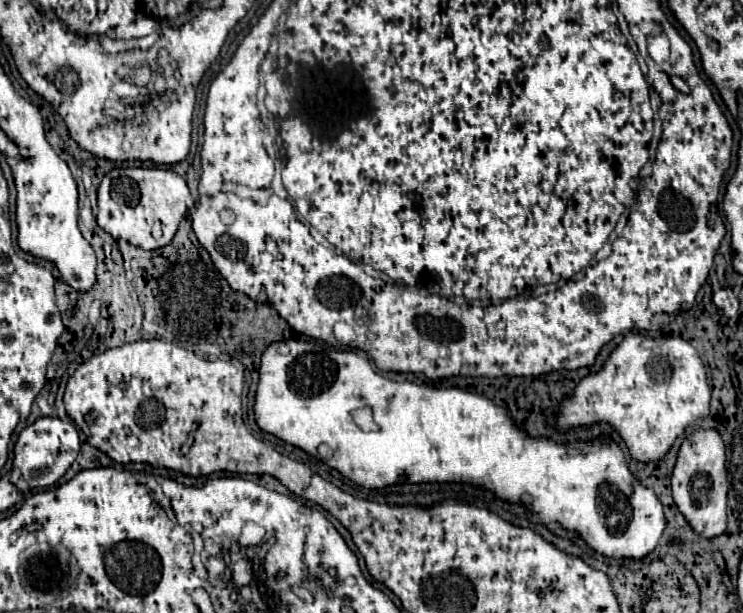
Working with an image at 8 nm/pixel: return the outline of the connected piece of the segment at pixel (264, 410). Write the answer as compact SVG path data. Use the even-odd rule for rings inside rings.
M289 339L289 341L281 341L281 343L271 343L265 353L261 355L261 367L259 367L259 383L257 383L257 391L255 391L255 421L257 425L283 439L285 443L291 443L299 449L303 449L309 455L317 455L317 447L321 443L329 445L333 451L333 457L327 461L329 467L337 469L341 475L345 475L347 479L351 479L353 483L367 487L367 489L383 489L387 485L393 485L399 481L399 477L405 477L407 483L467 483L467 485L477 485L483 487L491 493L495 493L499 499L507 501L507 503L525 503L529 499L529 509L539 515L543 519L545 525L549 523L559 523L567 533L577 533L593 551L597 551L599 555L605 557L613 557L613 559L643 559L649 553L653 553L653 549L657 547L663 529L665 529L665 515L663 515L663 505L659 503L657 495L647 489L645 485L641 485L633 473L627 469L625 459L623 459L623 451L617 445L605 443L601 441L599 447L595 447L595 443L589 445L589 453L577 453L575 457L569 453L567 447L559 447L555 441L551 439L531 439L527 435L523 435L517 425L513 423L513 419L509 417L509 413L501 407L497 407L493 401L489 401L487 397L481 395L473 395L469 391L457 389L457 387L449 387L449 389L435 389L434 386L418 385L412 381L391 381L382 374L376 372L369 359L359 357L355 351L347 351L347 349L335 349L327 343L321 341L297 341L297 339ZM363 405L371 405L373 407L373 415L375 415L375 423L379 425L377 431L364 432L354 423L349 415L349 411L363 407Z

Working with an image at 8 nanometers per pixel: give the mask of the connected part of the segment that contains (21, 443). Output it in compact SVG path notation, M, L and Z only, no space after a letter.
M41 417L33 425L25 427L15 443L15 461L13 467L21 473L21 479L29 489L43 489L59 481L65 471L71 467L79 453L79 433L69 421L57 417Z

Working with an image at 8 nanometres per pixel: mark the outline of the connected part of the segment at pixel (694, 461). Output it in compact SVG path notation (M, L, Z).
M715 429L695 431L693 437L685 439L677 465L671 475L671 491L673 501L679 507L681 515L687 519L689 527L705 537L717 537L727 529L727 471L725 471L725 445Z

